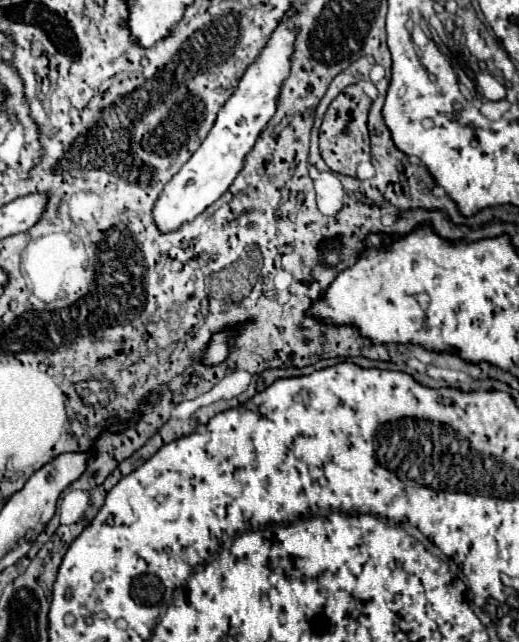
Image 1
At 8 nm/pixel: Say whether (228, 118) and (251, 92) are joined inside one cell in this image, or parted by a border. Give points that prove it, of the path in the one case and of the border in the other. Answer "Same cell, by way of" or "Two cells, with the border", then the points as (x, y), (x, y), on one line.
Same cell, by way of (241, 105)

